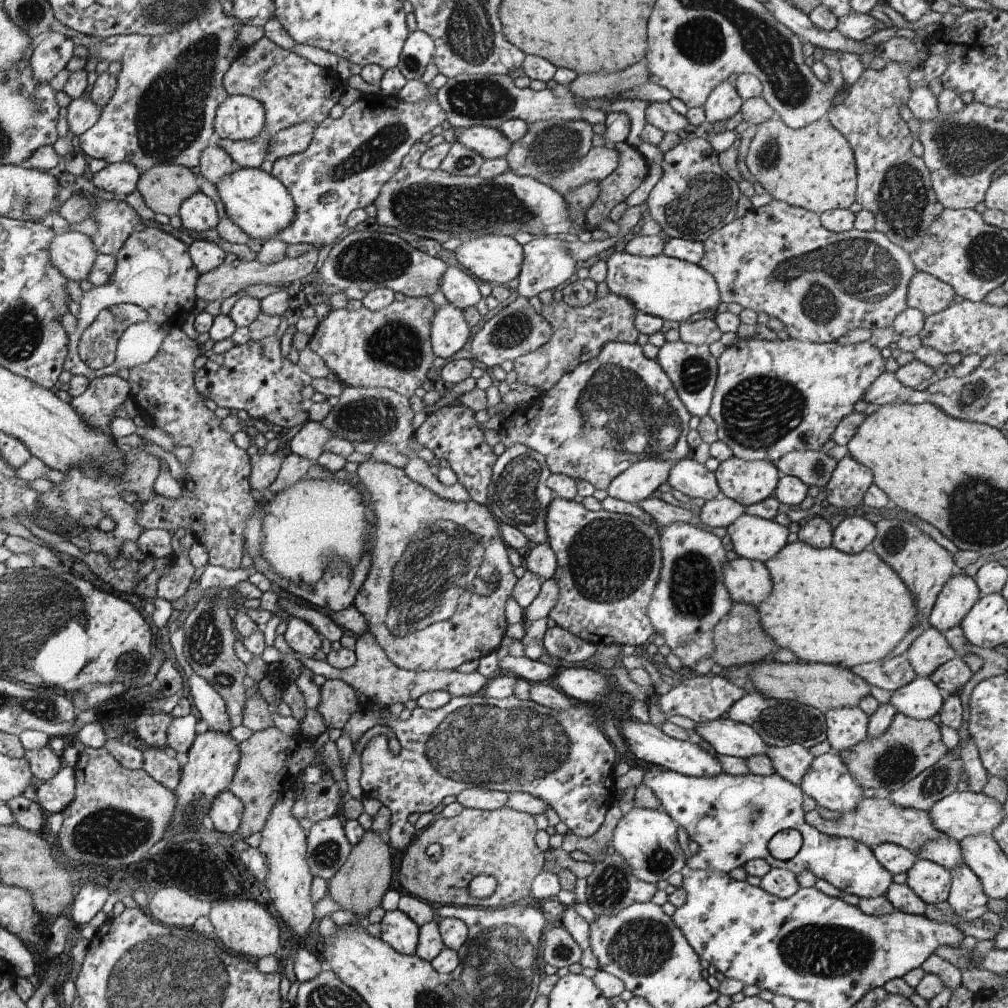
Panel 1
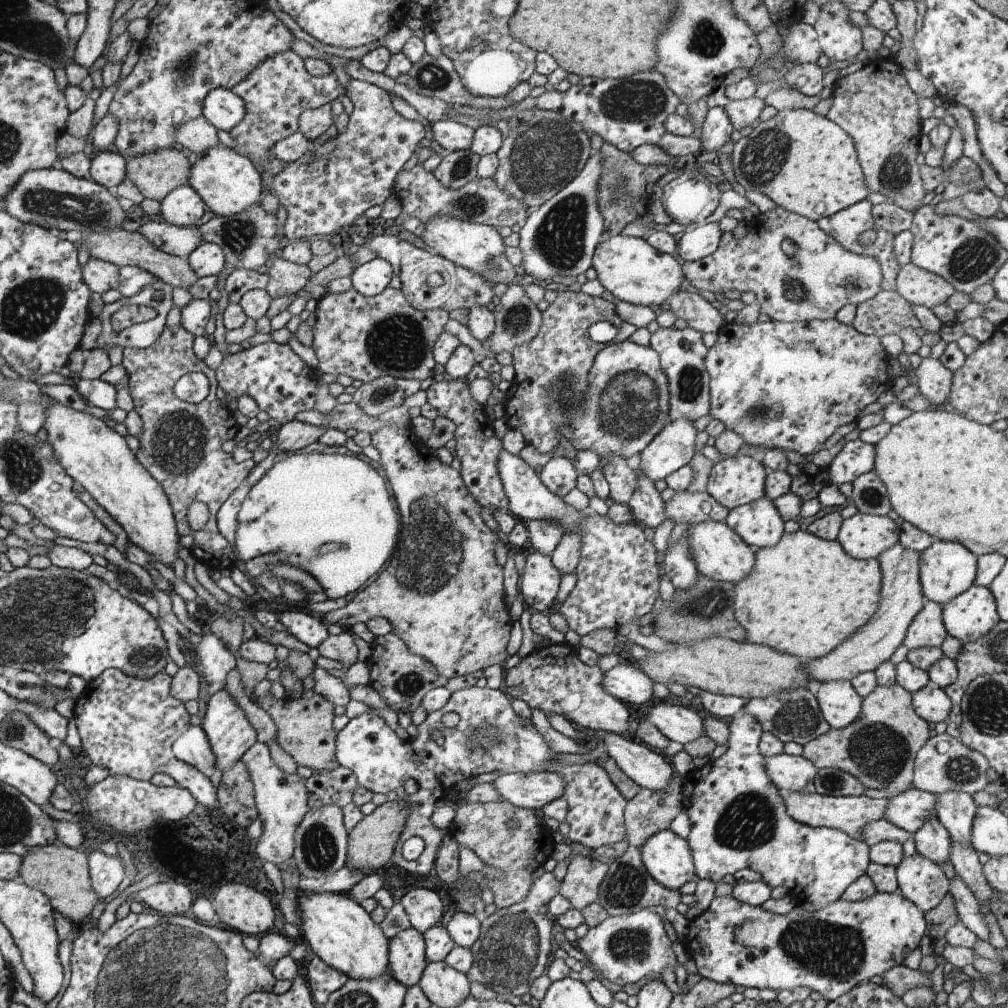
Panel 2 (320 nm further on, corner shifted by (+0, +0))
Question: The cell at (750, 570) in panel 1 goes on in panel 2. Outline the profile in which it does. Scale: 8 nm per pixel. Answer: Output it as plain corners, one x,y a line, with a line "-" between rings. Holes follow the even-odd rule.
708,520
708,522
692,524
684,535
692,546
692,556
700,575
735,585
748,578
748,574
752,572
756,562
754,548
748,546
725,522

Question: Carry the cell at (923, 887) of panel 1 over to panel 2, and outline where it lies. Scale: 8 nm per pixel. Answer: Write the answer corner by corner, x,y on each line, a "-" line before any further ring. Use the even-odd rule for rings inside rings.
919,853
903,858
896,868
899,893
922,913
933,910
949,894
949,879
939,864

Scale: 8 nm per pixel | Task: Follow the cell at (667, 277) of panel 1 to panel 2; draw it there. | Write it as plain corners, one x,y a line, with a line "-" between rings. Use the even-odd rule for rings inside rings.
617,235
602,241
593,257
593,268
598,272
597,280
622,302
638,306
651,304
667,307
672,294
687,286
682,262
675,255
654,250
647,240
632,236

